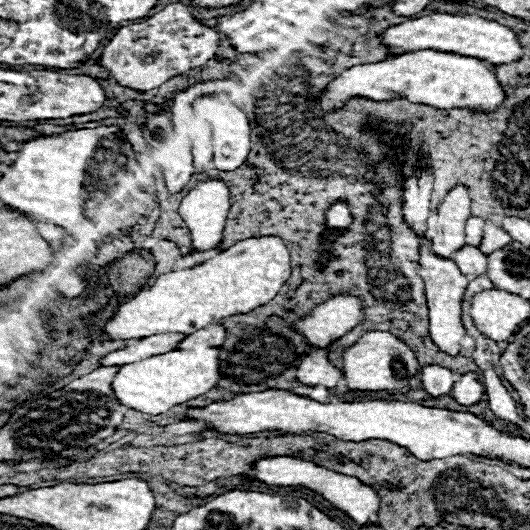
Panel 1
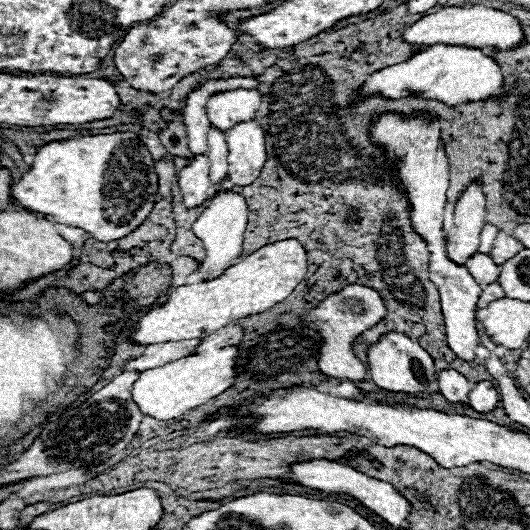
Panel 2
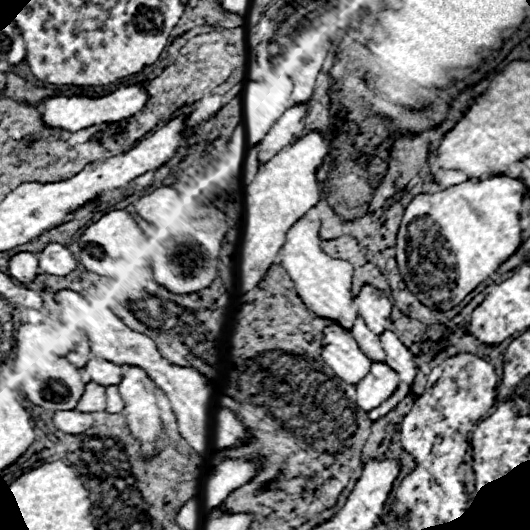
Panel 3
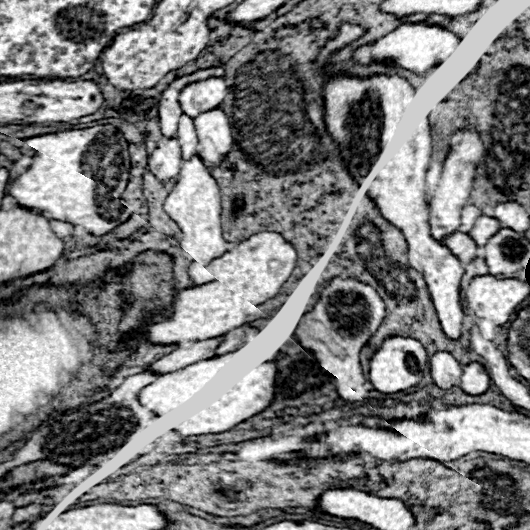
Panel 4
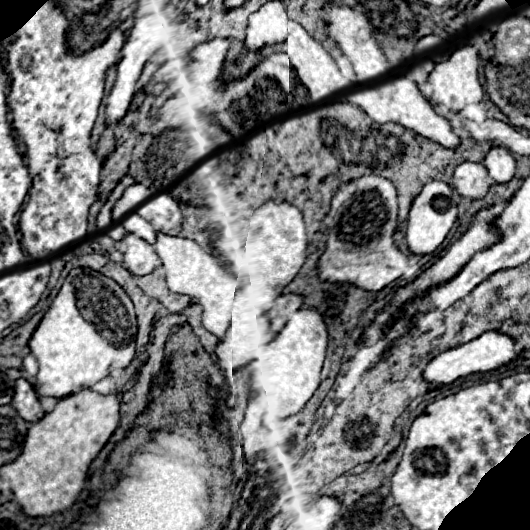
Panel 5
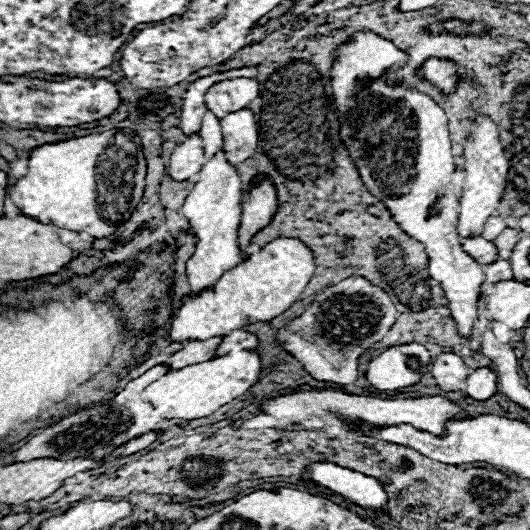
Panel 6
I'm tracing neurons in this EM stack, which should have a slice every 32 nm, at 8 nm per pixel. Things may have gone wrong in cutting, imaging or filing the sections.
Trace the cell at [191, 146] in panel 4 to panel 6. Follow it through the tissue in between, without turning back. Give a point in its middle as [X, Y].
[210, 131]

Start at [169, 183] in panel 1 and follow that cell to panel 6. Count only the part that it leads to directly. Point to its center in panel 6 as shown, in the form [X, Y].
[187, 161]

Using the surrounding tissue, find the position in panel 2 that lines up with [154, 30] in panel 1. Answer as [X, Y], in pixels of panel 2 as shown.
[161, 29]

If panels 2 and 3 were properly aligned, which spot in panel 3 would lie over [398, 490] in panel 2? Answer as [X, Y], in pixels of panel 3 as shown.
[60, 132]

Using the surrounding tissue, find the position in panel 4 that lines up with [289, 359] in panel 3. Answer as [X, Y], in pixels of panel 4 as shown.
[260, 159]

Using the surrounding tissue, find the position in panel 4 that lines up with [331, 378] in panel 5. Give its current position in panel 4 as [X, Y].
[245, 436]

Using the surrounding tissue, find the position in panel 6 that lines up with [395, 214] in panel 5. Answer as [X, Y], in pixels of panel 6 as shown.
[375, 338]

